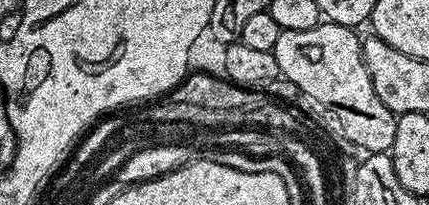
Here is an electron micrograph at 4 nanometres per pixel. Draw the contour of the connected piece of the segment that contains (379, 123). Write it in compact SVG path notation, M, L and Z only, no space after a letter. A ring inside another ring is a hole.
M323 22L312 30L282 31L273 53L278 71L291 80L303 92L306 99L327 108L336 119L336 127L363 153L389 153L396 138L398 117L384 102L380 102L376 90L372 90L372 78L364 66L362 40L352 28Z

